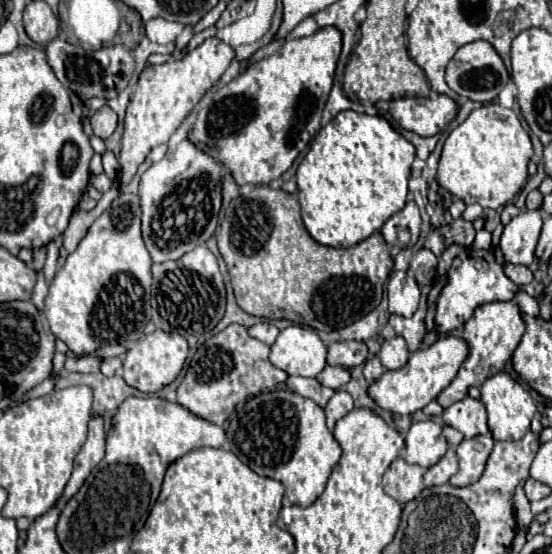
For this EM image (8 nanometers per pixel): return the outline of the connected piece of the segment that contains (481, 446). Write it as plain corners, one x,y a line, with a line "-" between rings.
477,435
473,439
465,439
461,441
455,451
459,457
459,471
451,477
451,485
455,487
465,487
475,483
483,469
485,469
485,461
489,457
493,449
493,437
491,435

